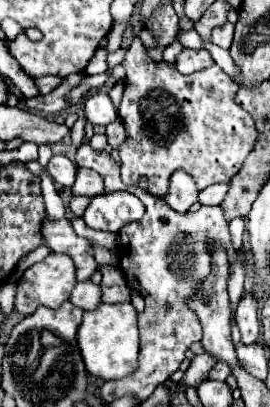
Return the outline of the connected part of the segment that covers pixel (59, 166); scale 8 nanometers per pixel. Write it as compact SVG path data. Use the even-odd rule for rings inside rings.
M54 155L48 163L48 173L52 175L52 179L62 185L62 187L72 187L74 179L76 179L76 165L64 157L64 155Z

